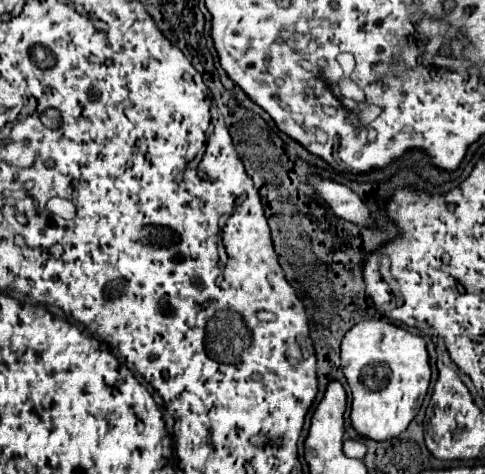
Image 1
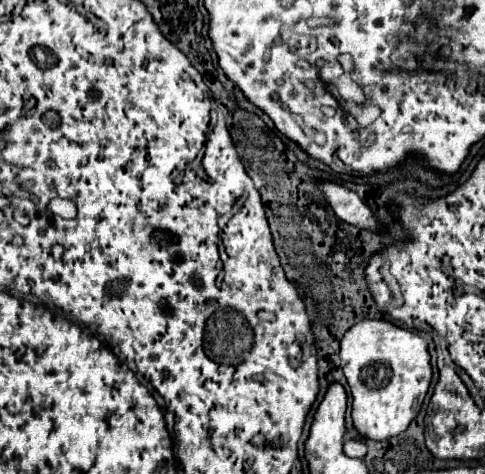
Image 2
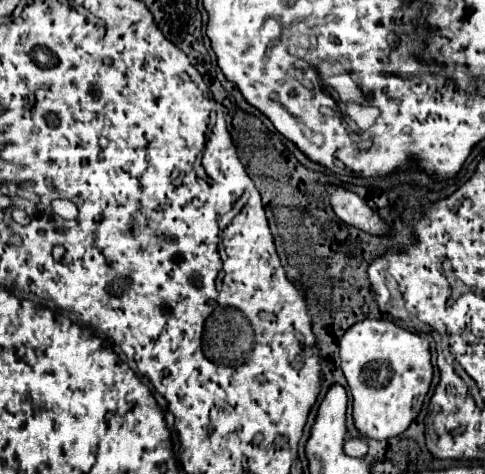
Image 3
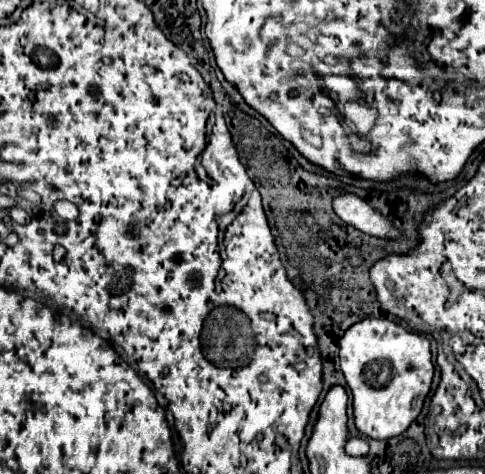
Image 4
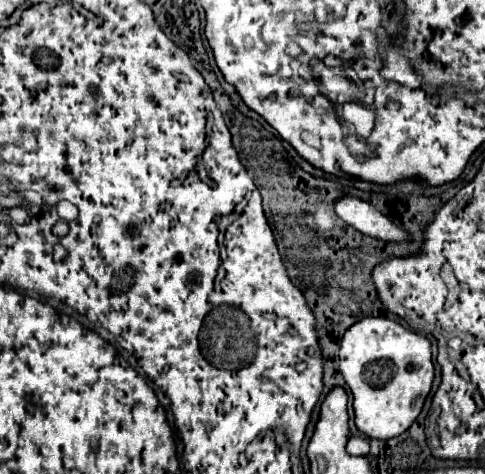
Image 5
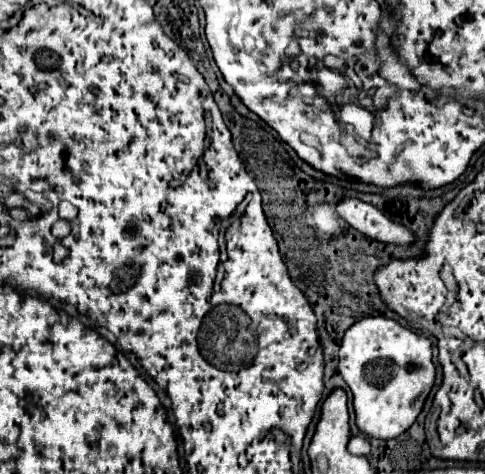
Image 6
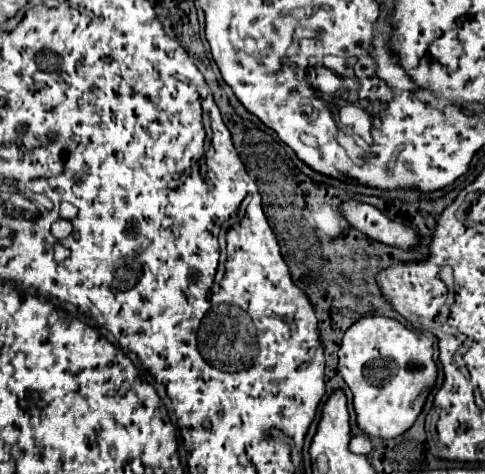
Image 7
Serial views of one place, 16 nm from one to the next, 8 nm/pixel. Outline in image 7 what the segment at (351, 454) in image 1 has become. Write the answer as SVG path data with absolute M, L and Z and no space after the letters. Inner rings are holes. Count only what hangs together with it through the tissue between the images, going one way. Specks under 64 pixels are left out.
M354 436L352 440L350 440L350 452L354 452L354 454L370 454L370 450L372 450L372 444L370 444L370 438L368 436Z

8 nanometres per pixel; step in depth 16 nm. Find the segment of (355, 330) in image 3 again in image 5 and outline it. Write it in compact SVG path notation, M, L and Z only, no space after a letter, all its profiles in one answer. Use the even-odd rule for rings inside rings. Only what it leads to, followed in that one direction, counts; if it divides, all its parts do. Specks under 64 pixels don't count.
M384 316L364 318L348 328L340 340L340 372L354 396L358 430L378 440L400 436L416 420L432 388L430 340Z

